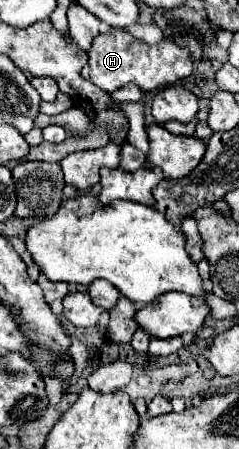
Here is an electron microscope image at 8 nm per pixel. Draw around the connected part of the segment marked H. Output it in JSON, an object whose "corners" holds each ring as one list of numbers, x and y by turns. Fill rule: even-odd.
{"corners":[[111,27,107,33,99,33,93,39,93,45,87,51,87,55,89,55,91,83,95,83,105,93,113,93,125,87,127,83,137,83,147,93,173,85,181,79,187,79,193,73,189,53,181,49,173,39,165,37,157,45,147,45,145,41,139,41,127,29,121,27]]}

